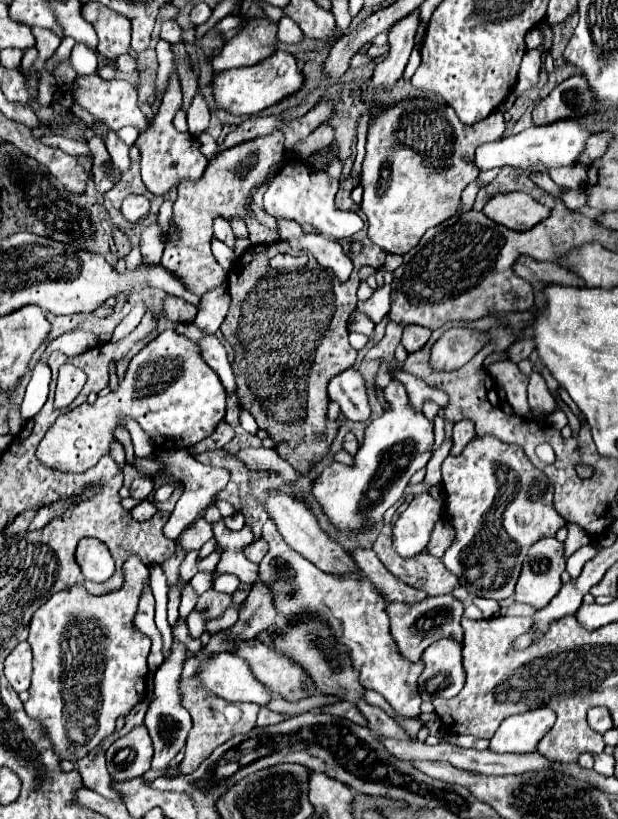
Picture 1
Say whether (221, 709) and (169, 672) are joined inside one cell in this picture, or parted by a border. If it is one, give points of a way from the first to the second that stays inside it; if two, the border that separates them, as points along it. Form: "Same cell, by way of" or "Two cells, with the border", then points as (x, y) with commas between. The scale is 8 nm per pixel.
Two cells, with the border (184, 750), (192, 728), (192, 718), (181, 704), (178, 681), (182, 674), (184, 661), (186, 660)

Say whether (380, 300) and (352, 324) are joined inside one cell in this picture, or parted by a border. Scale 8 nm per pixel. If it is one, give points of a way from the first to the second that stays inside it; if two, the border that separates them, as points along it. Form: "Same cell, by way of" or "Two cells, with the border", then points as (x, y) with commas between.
Two cells, with the border (356, 309), (367, 314), (367, 316), (369, 316), (369, 318), (376, 324)

